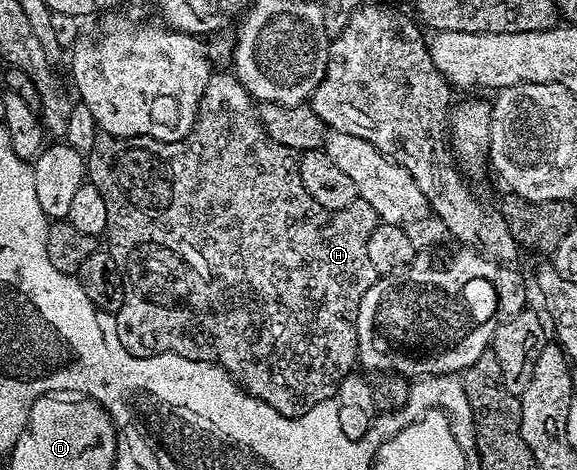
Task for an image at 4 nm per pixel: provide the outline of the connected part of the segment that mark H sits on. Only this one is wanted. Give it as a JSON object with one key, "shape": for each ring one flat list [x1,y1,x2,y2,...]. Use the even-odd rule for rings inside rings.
{"shape":[[214,70,210,74,197,106,197,120,187,137,168,143,151,137,119,139,116,135,99,133,87,152,87,175,96,182,99,193,103,193,103,201,107,201,104,238,109,239,107,250,124,276,124,299,115,312,115,330,122,345,132,355,182,355,204,363,216,363,240,377,244,386,258,399,274,407,281,415,290,417,310,411,315,405,336,396,337,384,358,362,357,309,364,294,379,278,375,265,371,265,371,257,367,257,367,241,371,241,371,233,379,220,375,209,360,201,338,211,323,209,323,205,303,189,298,152,287,145,279,145,279,141,266,133,254,100,232,70]]}

